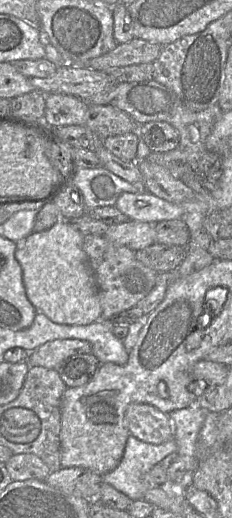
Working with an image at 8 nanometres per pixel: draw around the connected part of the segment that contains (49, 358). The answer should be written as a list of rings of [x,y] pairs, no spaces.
[[[57,339],[38,347],[27,358],[29,366],[41,366],[57,370],[65,359],[75,354],[89,354],[92,346],[89,342],[80,339]]]

